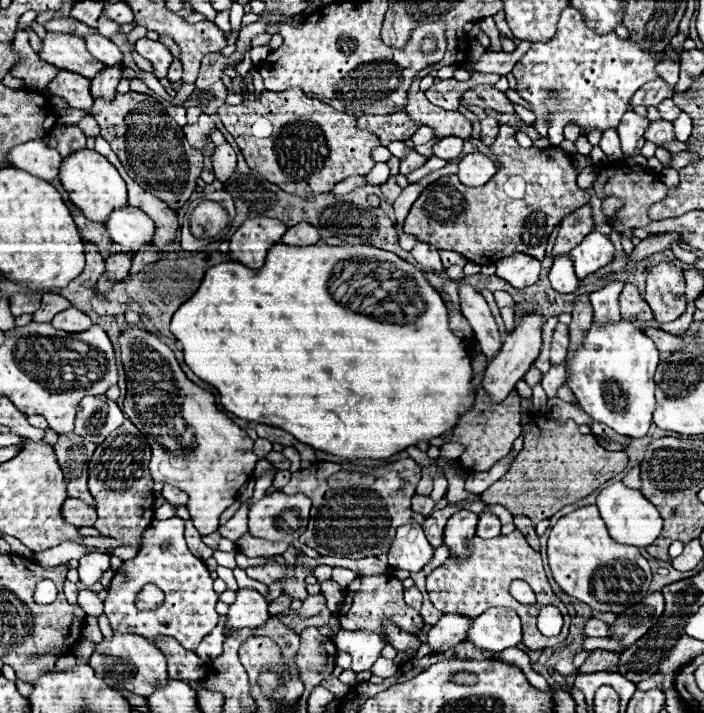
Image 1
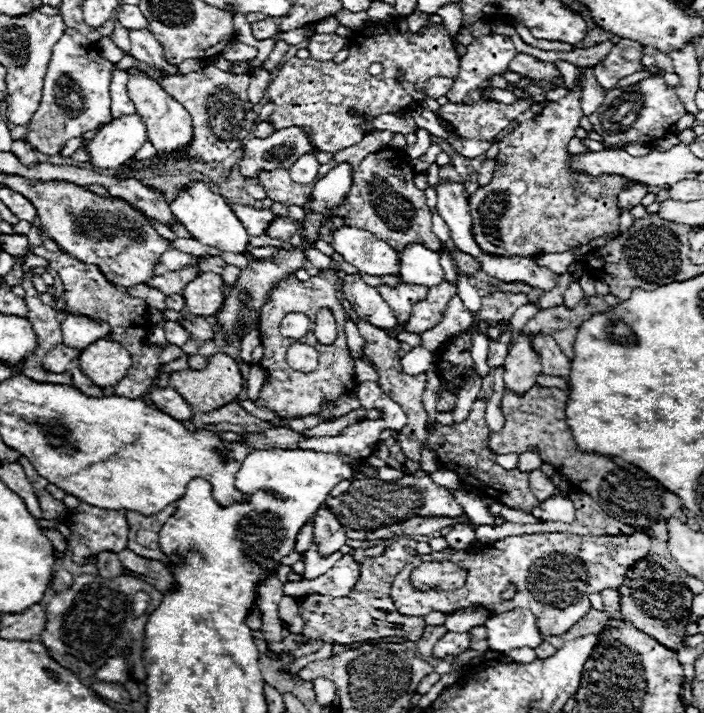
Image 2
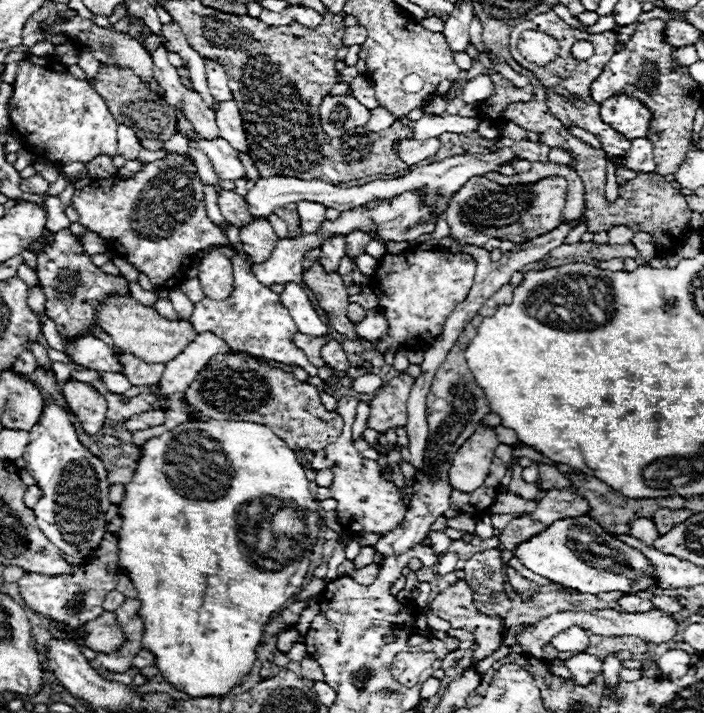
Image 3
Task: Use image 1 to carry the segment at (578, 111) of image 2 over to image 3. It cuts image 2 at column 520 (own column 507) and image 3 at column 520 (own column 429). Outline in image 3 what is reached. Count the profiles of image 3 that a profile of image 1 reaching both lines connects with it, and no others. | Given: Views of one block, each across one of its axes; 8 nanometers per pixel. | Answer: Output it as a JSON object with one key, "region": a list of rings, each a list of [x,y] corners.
{"region":[[[562,176],[544,178],[532,186],[500,186],[488,178],[470,178],[470,182],[466,182],[466,186],[462,186],[462,190],[450,198],[444,218],[450,226],[450,236],[460,244],[484,248],[490,238],[522,244],[562,224],[566,192],[568,184]]]}

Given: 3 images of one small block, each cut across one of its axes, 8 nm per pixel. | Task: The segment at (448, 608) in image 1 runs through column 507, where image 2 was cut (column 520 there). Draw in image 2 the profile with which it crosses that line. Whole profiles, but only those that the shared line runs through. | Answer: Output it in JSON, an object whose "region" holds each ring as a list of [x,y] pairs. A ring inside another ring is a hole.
{"region":[[[552,532],[508,536],[494,544],[484,544],[482,548],[444,548],[440,552],[414,556],[410,566],[406,566],[406,570],[394,578],[390,596],[396,604],[396,610],[406,616],[426,616],[432,610],[448,614],[468,606],[484,606],[492,614],[512,608],[528,608],[538,618],[538,626],[544,636],[560,636],[566,634],[590,610],[588,596],[592,592],[624,584],[630,566],[646,558],[652,552],[650,546],[650,532],[634,532],[632,536],[578,536],[568,532]],[[432,560],[464,562],[468,568],[466,586],[458,590],[414,592],[409,582],[412,570],[422,562]],[[508,584],[516,586],[516,594],[512,600],[502,600],[502,592]]]}

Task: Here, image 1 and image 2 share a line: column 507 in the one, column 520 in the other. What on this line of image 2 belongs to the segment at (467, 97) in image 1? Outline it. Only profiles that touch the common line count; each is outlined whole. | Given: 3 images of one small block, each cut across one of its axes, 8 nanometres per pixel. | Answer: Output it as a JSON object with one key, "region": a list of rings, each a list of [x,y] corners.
{"region":[[[516,98],[514,104],[502,104],[496,100],[442,106],[442,116],[460,130],[468,140],[494,140],[518,114],[526,112],[534,104],[532,98]]]}

